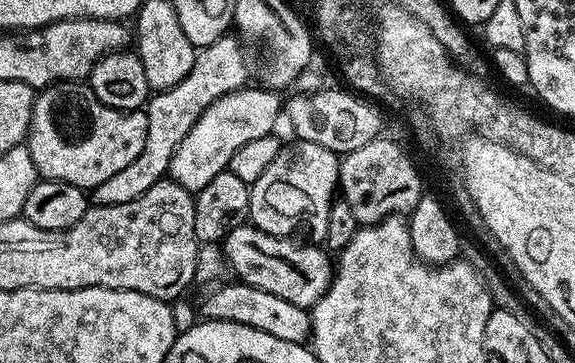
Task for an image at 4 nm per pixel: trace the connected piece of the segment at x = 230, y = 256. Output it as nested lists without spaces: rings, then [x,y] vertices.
[[[245,224],[230,231],[222,241],[222,255],[241,283],[268,290],[268,294],[276,294],[276,298],[284,298],[284,302],[309,310],[328,290],[335,265],[323,247],[297,240],[268,235],[254,225]]]

